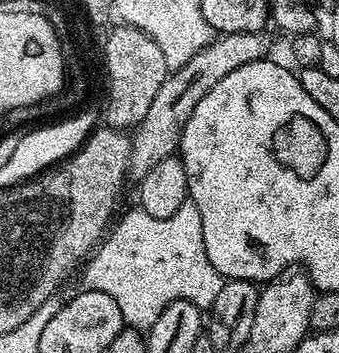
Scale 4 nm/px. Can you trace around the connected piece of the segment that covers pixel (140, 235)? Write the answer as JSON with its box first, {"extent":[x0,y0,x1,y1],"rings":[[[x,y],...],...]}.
{"extent":[82,200,224,332],"rings":[[[187,200],[180,204],[180,208],[176,208],[176,212],[172,212],[172,216],[163,218],[148,216],[148,212],[140,208],[134,208],[120,218],[113,223],[105,240],[83,265],[82,290],[100,291],[110,296],[116,301],[116,308],[120,308],[123,323],[139,332],[150,331],[152,324],[160,320],[160,312],[164,312],[164,308],[176,300],[188,300],[199,308],[212,305],[224,279],[220,272],[216,272],[216,268],[212,268],[208,252],[204,252],[204,232],[200,224],[200,212],[194,202]]]}

